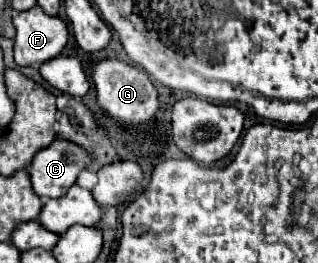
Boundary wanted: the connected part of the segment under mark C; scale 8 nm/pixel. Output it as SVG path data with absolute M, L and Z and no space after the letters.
M56 139L50 147L38 151L32 159L32 165L30 165L30 179L32 179L32 189L38 197L42 199L58 199L62 197L68 187L72 187L76 183L76 177L78 173L90 163L90 157L88 153L78 147L78 145L72 145L70 141L60 141Z

